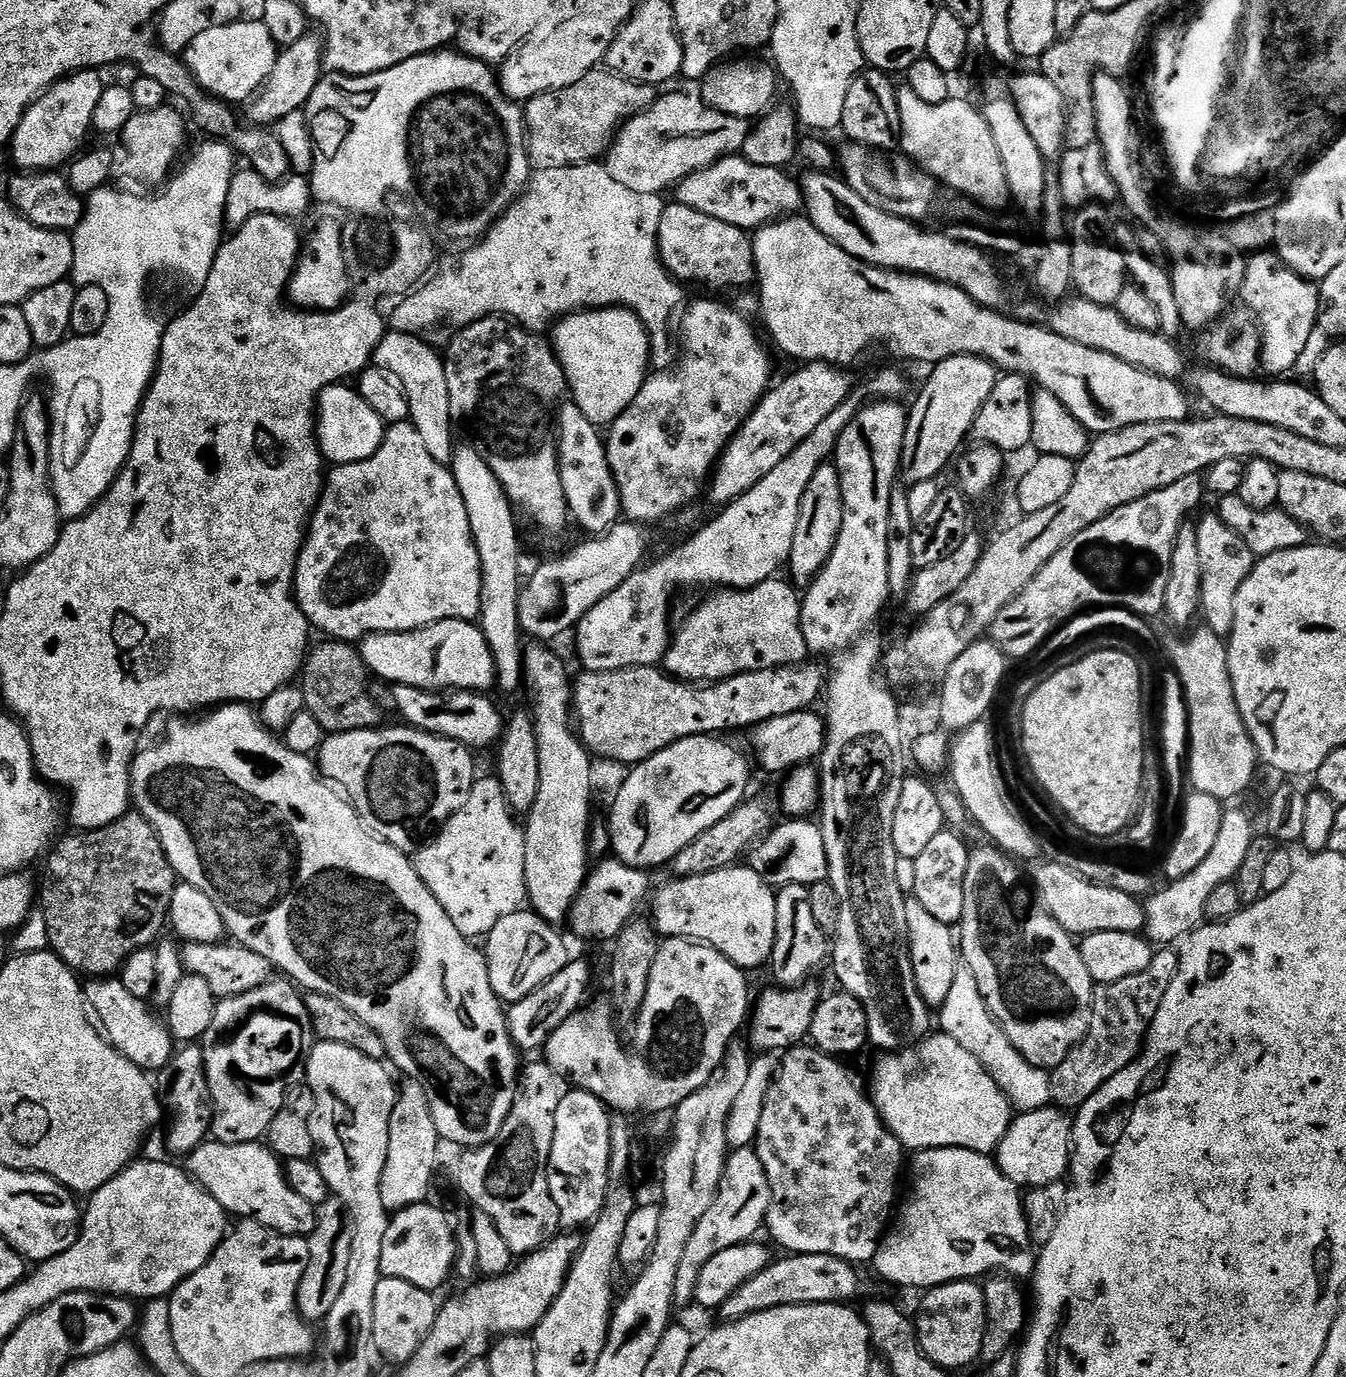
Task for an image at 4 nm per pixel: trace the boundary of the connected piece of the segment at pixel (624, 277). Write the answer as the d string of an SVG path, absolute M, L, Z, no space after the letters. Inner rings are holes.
M593 162L591 164L579 164L578 166L570 166L569 168L555 168L554 170L539 170L535 173L535 175L533 175L532 179L529 180L528 187L524 189L524 193L521 194L520 199L514 201L514 203L512 203L510 207L508 207L508 211L505 212L504 215L501 216L495 224L493 224L491 230L488 231L486 235L479 237L479 239L477 239L475 243L473 243L471 246L465 247L468 248L465 250L465 252L460 252L457 254L457 256L450 257L449 260L442 261L443 259L441 259L439 261L439 264L441 264L440 269L438 269L439 264L438 267L435 269L435 272L437 271L436 277L434 277L432 281L430 281L431 279L429 279L427 283L425 283L423 286L420 286L425 286L425 288L417 287L415 289L415 291L417 290L417 292L414 293L413 296L409 298L409 300L402 301L401 304L393 310L392 320L390 316L391 327L398 332L414 332L417 334L428 334L428 331L430 331L431 328L436 328L439 326L439 324L453 324L453 329L459 330L467 326L467 324L472 324L474 321L481 320L482 318L486 318L487 316L503 316L507 319L515 320L516 323L521 324L524 328L529 328L531 332L543 333L545 331L544 328L549 327L548 329L551 329L553 325L557 323L557 321L559 321L563 317L572 315L573 312L583 312L589 308L614 308L619 306L622 308L629 308L631 312L633 312L634 314L638 314L638 318L641 320L642 323L644 323L644 325L646 326L646 330L648 331L648 339L650 341L651 363L655 365L657 369L663 370L669 367L669 365L671 365L674 360L674 355L672 356L672 344L674 348L674 340L673 337L672 340L670 337L668 337L668 327L670 327L671 324L673 327L674 317L677 315L677 313L681 311L682 305L685 303L685 285L681 283L681 281L677 280L676 277L673 276L672 273L664 267L663 262L661 262L660 260L660 243L658 242L658 234L660 233L660 223L662 222L662 214L664 213L666 207L666 200L664 199L665 197L663 195L655 196L654 194L637 194L635 190L629 190L627 186L622 186L621 184L619 184L619 182L615 180L615 178L610 178L610 174L608 173L607 167L605 167L605 165L600 162Z

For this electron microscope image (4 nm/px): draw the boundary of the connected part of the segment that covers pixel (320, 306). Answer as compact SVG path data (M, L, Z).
M324 224L309 240L307 237L300 258L296 261L296 271L292 273L292 279L288 282L286 296L295 307L301 310L322 312L330 312L349 299L350 273L339 227L335 228L332 224Z

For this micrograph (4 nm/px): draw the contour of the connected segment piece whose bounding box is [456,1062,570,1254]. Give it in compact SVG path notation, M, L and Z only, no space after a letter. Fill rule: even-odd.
M539 1062L540 1064L532 1064L523 1069L519 1085L514 1098L514 1106L510 1110L510 1114L506 1118L506 1122L500 1131L500 1137L483 1144L480 1148L470 1148L463 1153L464 1157L460 1160L460 1165L456 1168L456 1180L460 1183L460 1188L476 1203L475 1207L479 1211L484 1212L490 1218L494 1218L494 1226L498 1226L498 1234L502 1234L502 1238L506 1238L506 1246L510 1246L510 1250L514 1254L527 1254L536 1251L551 1240L553 1236L561 1231L560 1215L558 1214L558 1206L554 1204L554 1198L550 1192L550 1182L548 1181L548 1159L550 1158L550 1146L554 1142L554 1114L558 1114L558 1105L561 1104L562 1098L566 1098L566 1094L570 1090L567 1080L562 1078L562 1074L558 1074L558 1070L554 1070L547 1062Z

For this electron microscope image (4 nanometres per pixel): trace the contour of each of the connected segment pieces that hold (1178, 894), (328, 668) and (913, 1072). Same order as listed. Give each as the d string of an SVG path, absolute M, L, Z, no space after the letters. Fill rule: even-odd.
M1229 807L1222 818L1222 826L1218 830L1218 838L1214 842L1214 850L1206 854L1202 866L1194 866L1190 874L1181 880L1165 883L1159 890L1147 897L1146 936L1153 945L1172 946L1176 939L1187 937L1205 919L1206 901L1214 894L1217 886L1229 883L1239 872L1246 858L1246 850L1250 850L1254 839L1252 820L1240 808Z
M331 638L323 641L309 651L302 669L302 687L304 690L304 706L306 711L314 714L314 718L318 718L318 726L324 728L325 733L334 732L353 732L354 730L366 730L367 728L381 727L380 720L380 704L376 701L376 696L372 693L373 681L370 679L367 664L360 656L359 647L353 646L351 643L334 640Z
M929 1034L918 1044L881 1056L872 1072L872 1103L905 1149L965 1148L995 1153L1013 1122L1014 1109L970 1050L962 1050L949 1036Z

